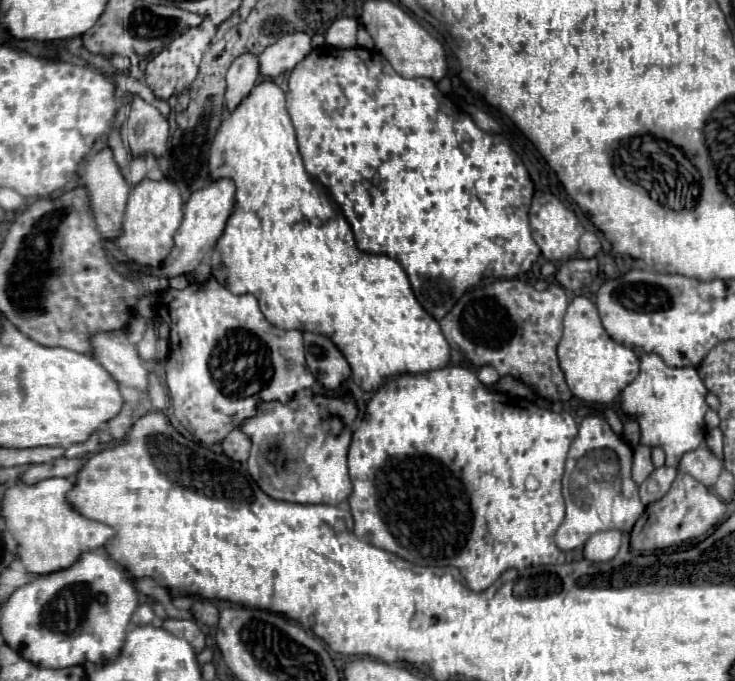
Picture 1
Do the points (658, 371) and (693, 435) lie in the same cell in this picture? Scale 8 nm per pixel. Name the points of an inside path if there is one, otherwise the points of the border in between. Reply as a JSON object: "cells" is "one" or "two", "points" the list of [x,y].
{"cells":"one","points":[[668,401],[673,412]]}

